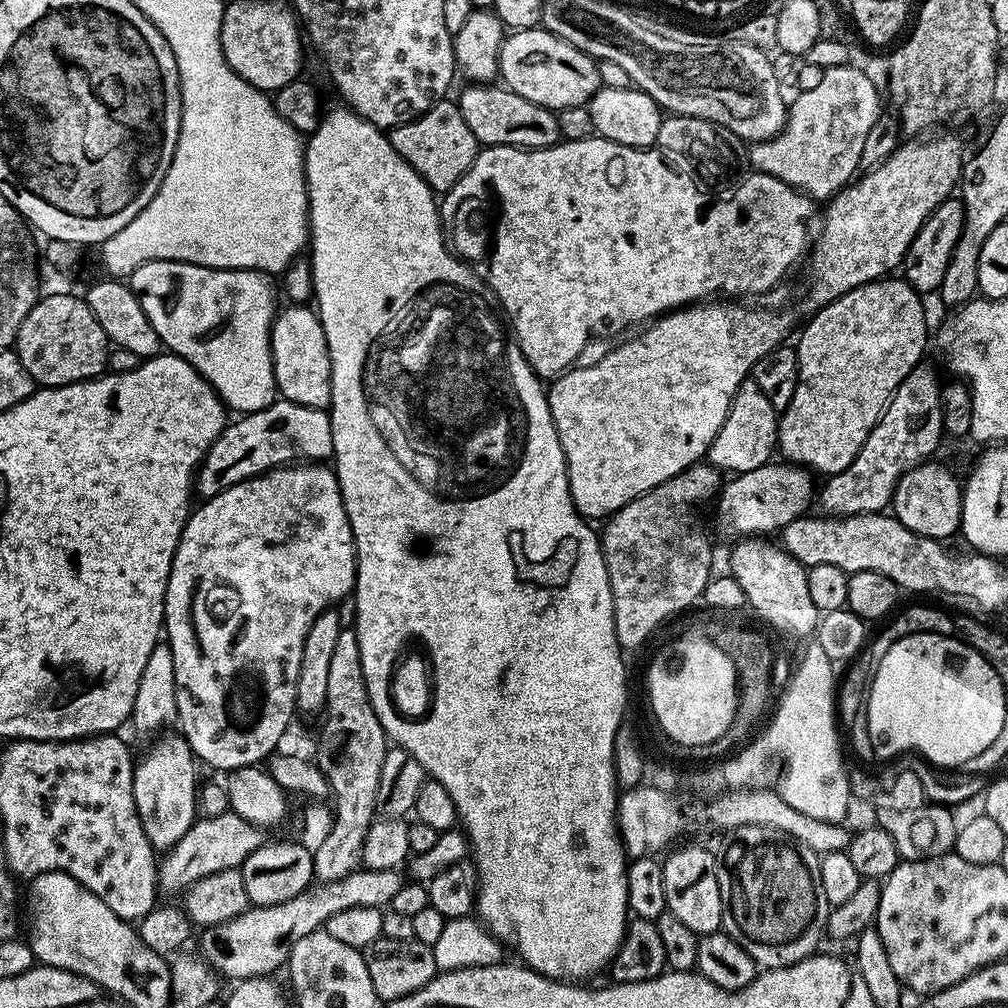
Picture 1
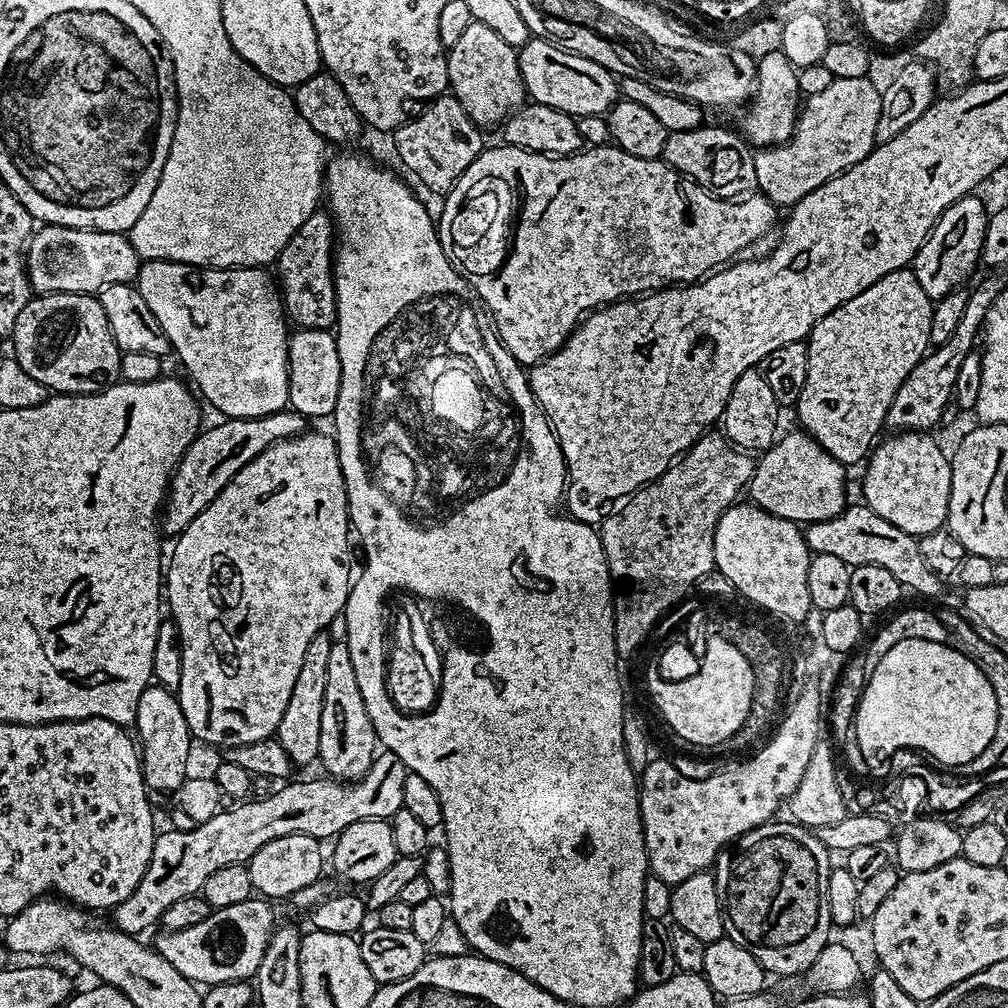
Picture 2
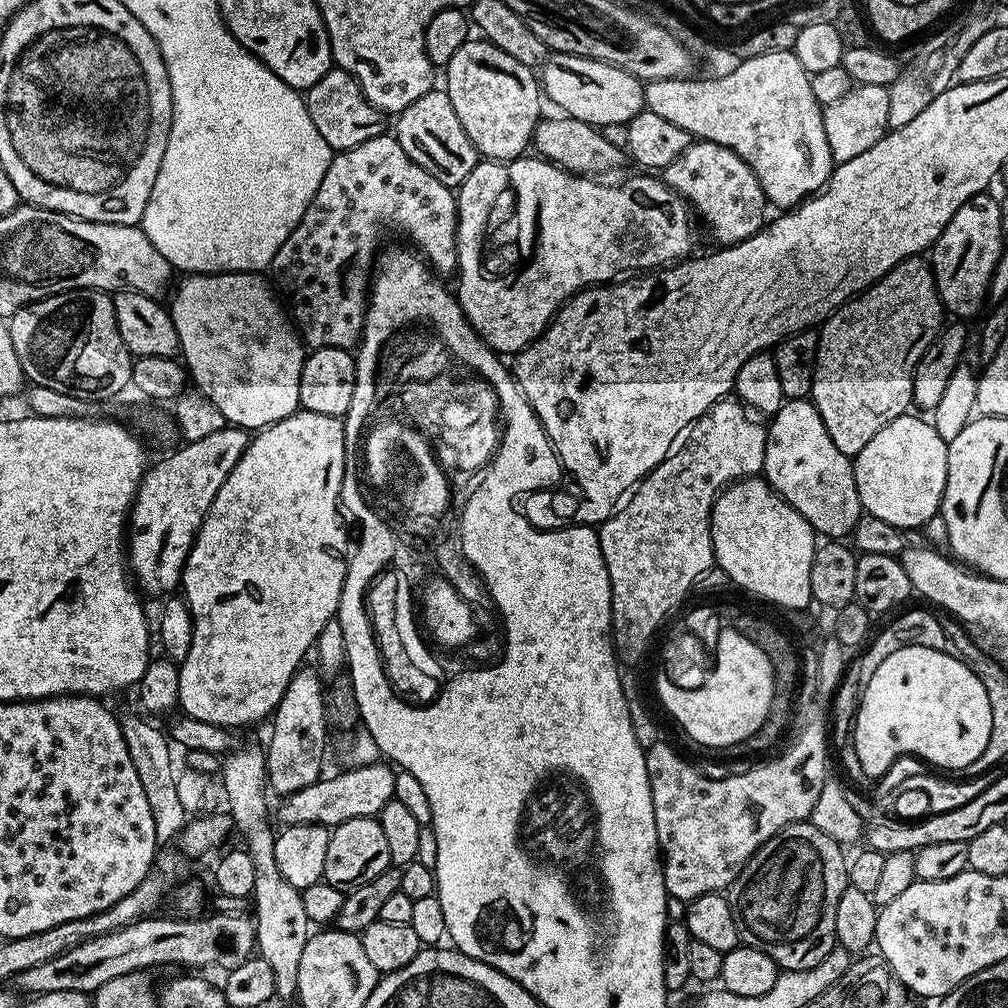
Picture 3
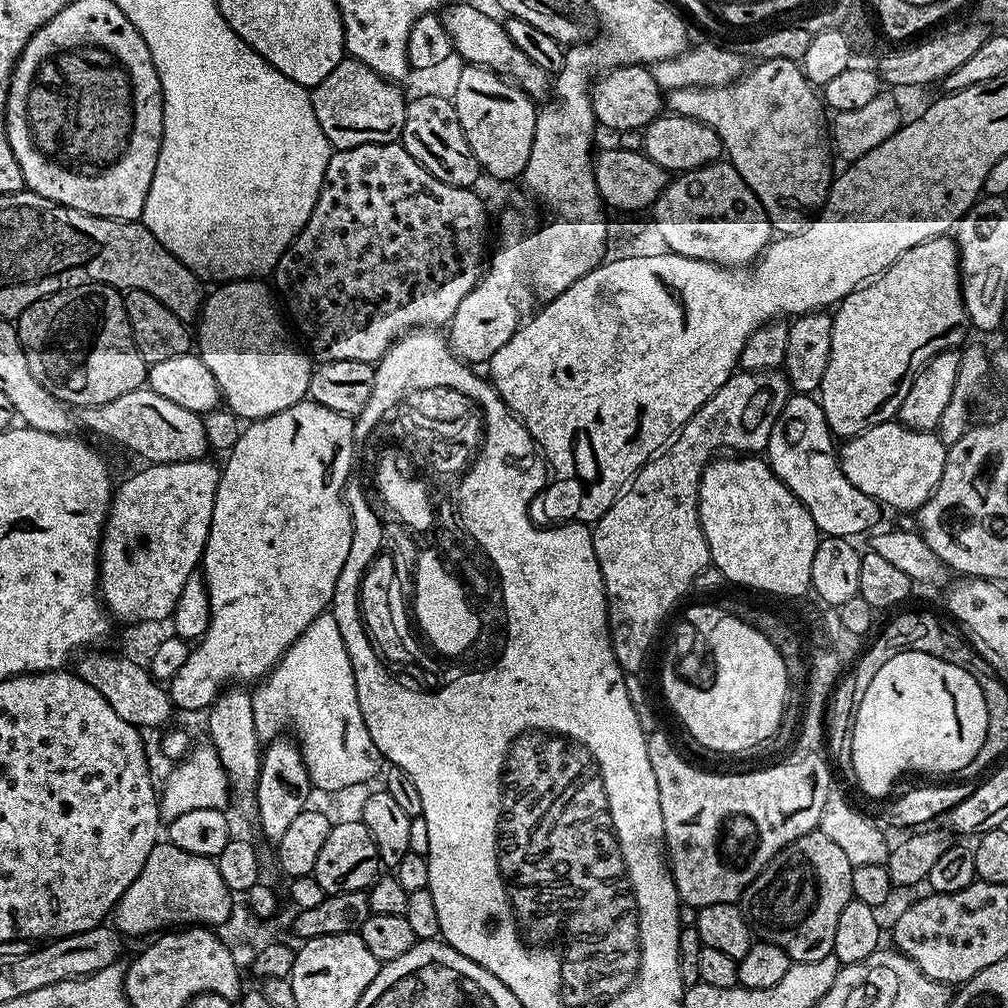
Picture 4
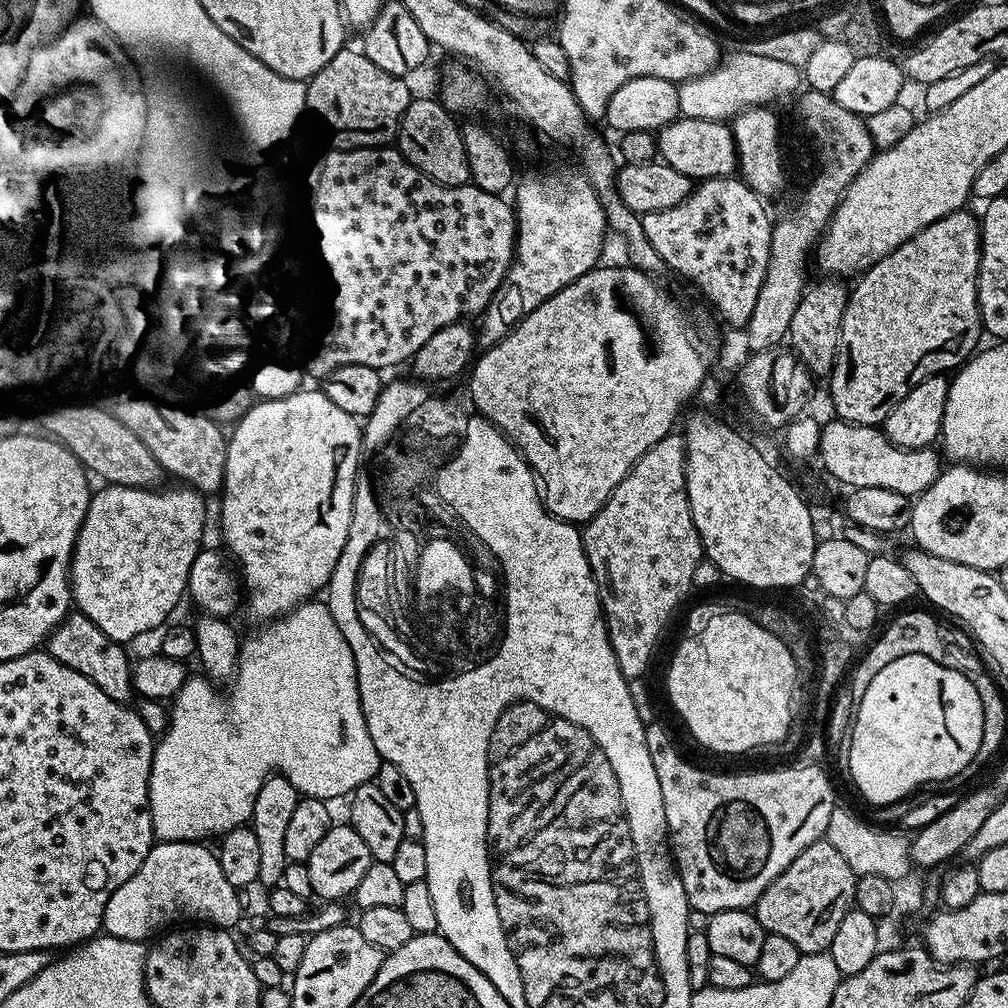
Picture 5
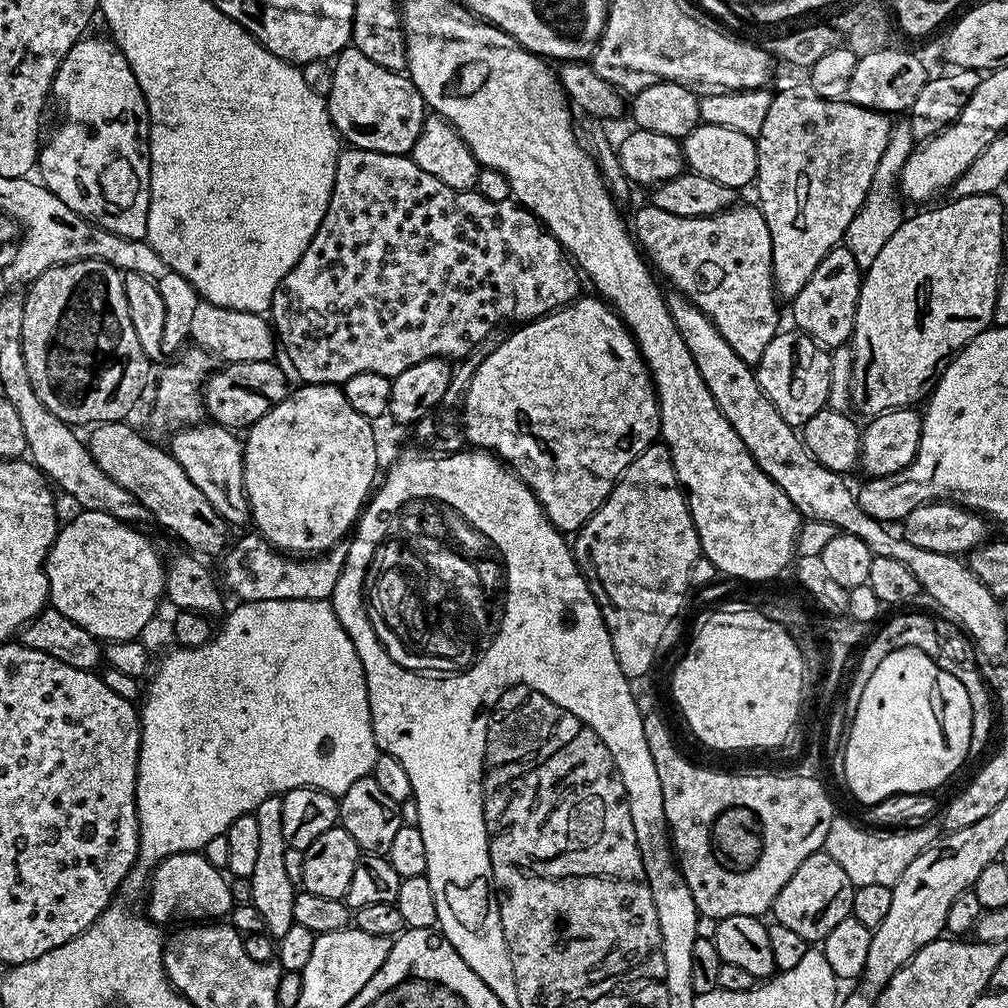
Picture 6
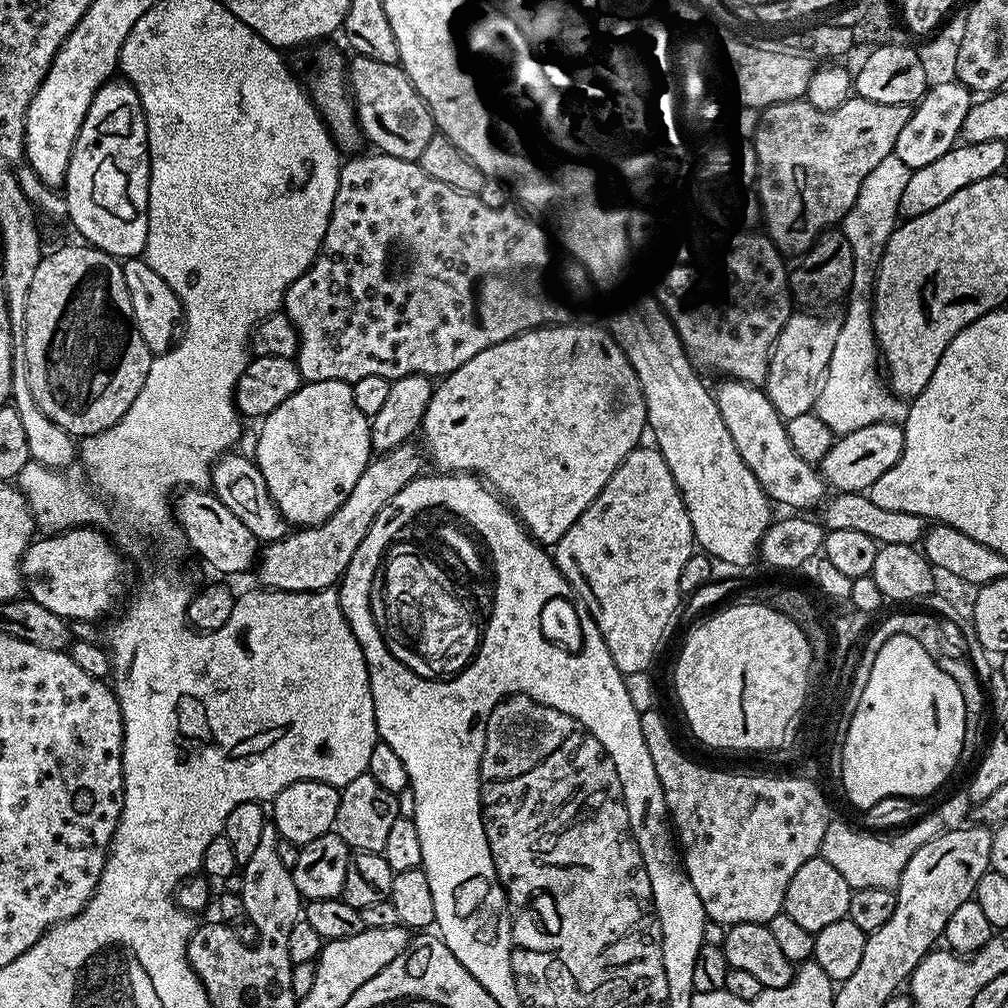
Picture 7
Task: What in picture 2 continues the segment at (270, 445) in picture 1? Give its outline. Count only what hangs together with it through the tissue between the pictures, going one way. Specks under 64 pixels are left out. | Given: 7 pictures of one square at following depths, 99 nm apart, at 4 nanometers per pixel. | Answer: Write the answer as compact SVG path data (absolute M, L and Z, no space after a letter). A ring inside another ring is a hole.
M291 410L272 413L262 418L224 418L219 422L221 424L216 424L213 428L205 427L201 431L172 473L162 509L162 528L165 533L183 532L194 518L198 518L198 514L202 514L202 510L206 510L206 506L210 506L210 502L214 502L214 498L232 481L234 474L242 470L242 466L258 458L258 454L262 454L270 445L299 436L306 428L305 417Z

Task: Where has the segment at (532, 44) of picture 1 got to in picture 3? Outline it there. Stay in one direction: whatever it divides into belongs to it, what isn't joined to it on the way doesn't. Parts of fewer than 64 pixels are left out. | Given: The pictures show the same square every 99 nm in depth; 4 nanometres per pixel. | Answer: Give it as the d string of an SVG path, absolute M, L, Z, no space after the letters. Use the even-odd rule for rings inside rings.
M552 52L542 65L538 79L542 92L557 104L565 116L573 116L593 126L628 124L645 111L645 85L634 74L601 60L571 56L569 52Z

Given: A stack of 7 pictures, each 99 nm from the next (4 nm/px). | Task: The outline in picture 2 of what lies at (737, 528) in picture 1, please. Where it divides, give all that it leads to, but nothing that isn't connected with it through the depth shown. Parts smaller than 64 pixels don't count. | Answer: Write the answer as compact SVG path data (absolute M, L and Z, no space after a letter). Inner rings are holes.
M803 430L788 432L756 460L756 469L746 492L751 503L778 518L794 520L801 526L820 523L841 515L849 503L844 485L845 465L840 464L814 437Z

